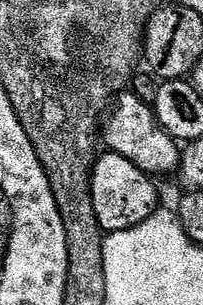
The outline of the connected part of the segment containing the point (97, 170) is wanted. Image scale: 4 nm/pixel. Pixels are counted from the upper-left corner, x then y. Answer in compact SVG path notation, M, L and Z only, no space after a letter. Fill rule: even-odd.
M107 151L99 157L94 160L90 172L90 192L99 228L111 234L146 223L159 207L152 178L119 154Z

